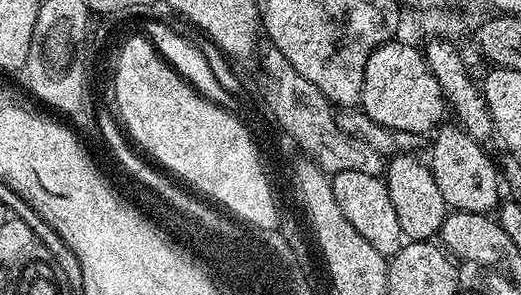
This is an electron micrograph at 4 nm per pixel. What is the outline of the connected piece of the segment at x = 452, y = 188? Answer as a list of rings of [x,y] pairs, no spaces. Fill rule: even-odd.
[[[441,124],[431,138],[433,141],[430,168],[434,183],[438,183],[438,191],[442,191],[442,199],[448,204],[449,210],[461,209],[491,214],[502,201],[502,177],[498,172],[497,162],[491,161],[484,154],[485,146],[475,141],[459,124],[448,124]]]

